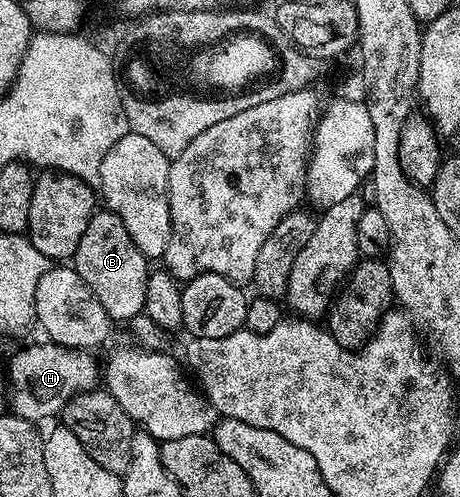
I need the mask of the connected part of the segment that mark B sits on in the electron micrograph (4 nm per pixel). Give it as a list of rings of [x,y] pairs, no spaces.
[[[106,209],[96,210],[89,225],[85,225],[81,245],[77,245],[75,250],[73,268],[104,306],[111,320],[130,321],[136,315],[144,314],[149,261],[141,249],[133,245],[133,237],[129,237],[129,229],[125,229],[125,221],[121,221],[117,213]]]

